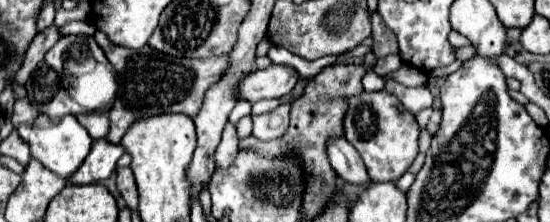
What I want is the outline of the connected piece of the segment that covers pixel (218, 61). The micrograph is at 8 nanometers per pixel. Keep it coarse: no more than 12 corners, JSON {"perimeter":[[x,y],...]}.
{"perimeter":[[95,40],[119,86],[111,144],[149,116],[193,118],[227,56],[189,60]]}

